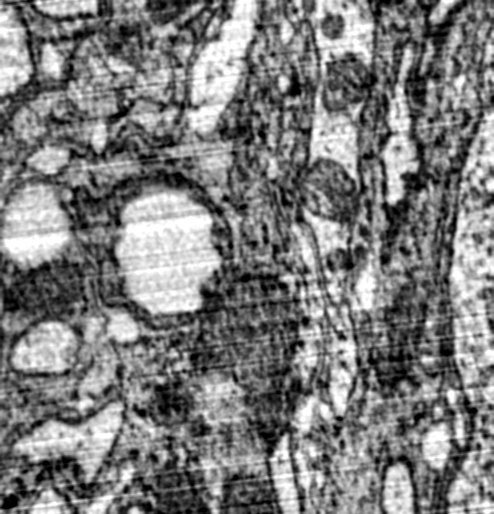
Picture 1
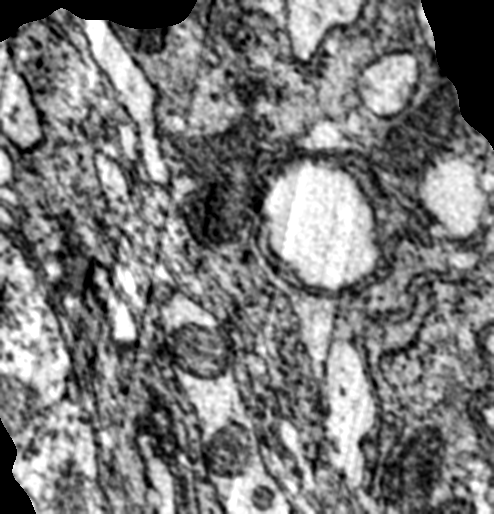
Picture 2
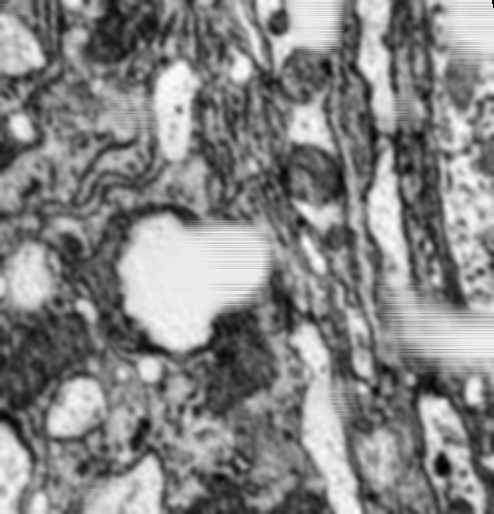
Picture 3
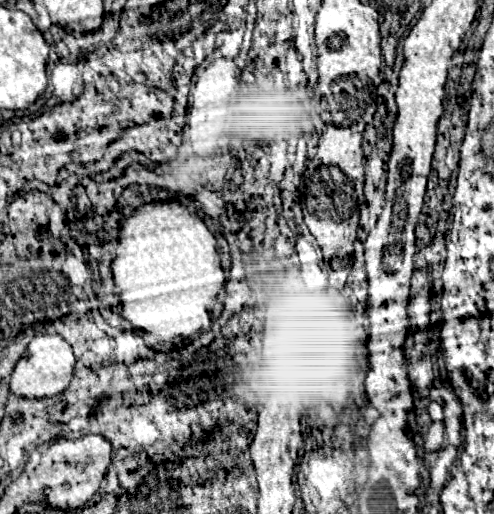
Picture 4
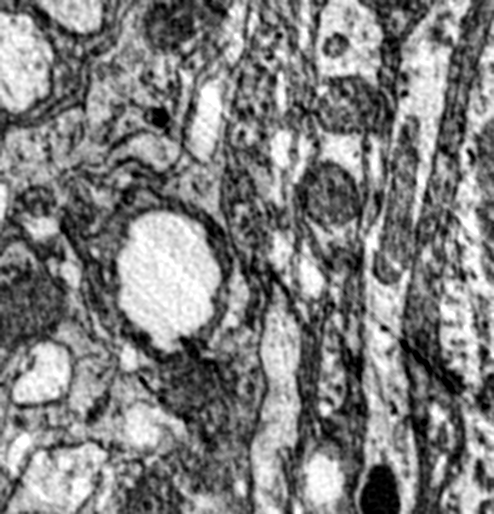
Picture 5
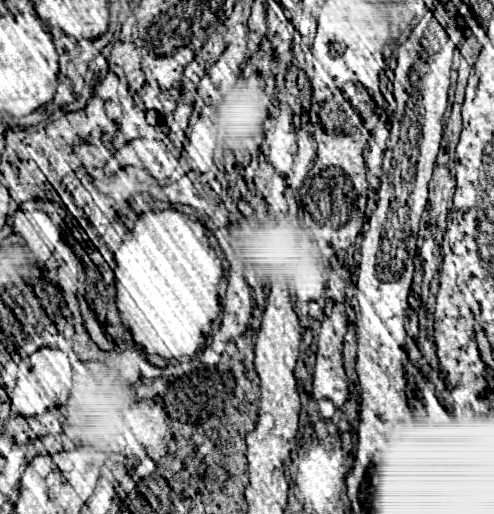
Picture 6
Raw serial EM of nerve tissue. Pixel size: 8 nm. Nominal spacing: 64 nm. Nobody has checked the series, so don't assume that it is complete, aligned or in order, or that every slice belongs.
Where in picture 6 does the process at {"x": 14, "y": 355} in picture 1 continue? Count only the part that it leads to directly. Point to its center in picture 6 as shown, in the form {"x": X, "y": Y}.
{"x": 49, "y": 386}

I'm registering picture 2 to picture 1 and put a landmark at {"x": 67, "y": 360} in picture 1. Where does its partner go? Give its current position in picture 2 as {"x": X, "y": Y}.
{"x": 367, "y": 88}

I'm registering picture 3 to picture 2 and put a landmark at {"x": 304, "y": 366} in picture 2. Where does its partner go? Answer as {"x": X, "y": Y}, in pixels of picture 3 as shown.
{"x": 211, "y": 139}

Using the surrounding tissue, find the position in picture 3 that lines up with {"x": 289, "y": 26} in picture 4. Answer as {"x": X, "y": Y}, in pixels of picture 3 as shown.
{"x": 231, "y": 23}

